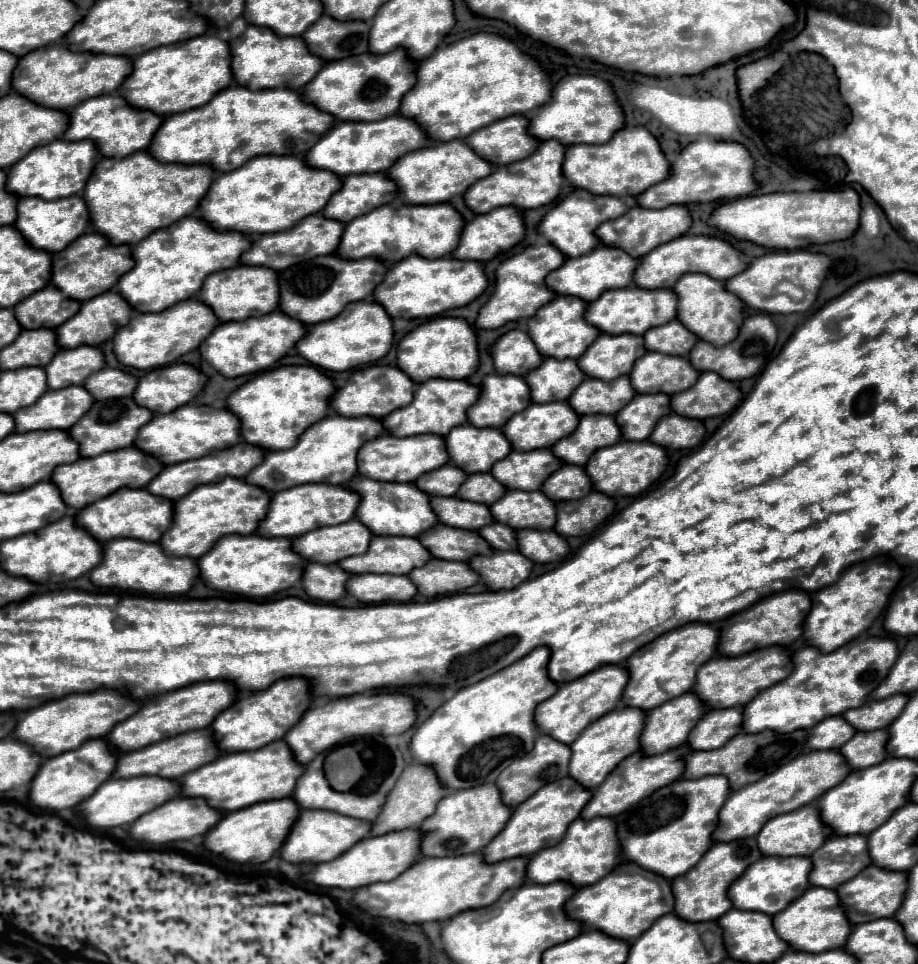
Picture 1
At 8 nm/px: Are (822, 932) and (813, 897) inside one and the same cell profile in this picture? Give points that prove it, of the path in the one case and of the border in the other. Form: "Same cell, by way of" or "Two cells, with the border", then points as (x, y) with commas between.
Same cell, by way of (809, 920)

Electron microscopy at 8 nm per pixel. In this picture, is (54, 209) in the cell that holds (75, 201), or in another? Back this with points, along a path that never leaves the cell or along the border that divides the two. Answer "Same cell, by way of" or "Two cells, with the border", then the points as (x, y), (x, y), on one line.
Same cell, by way of (77, 201), (76, 211), (61, 216)

